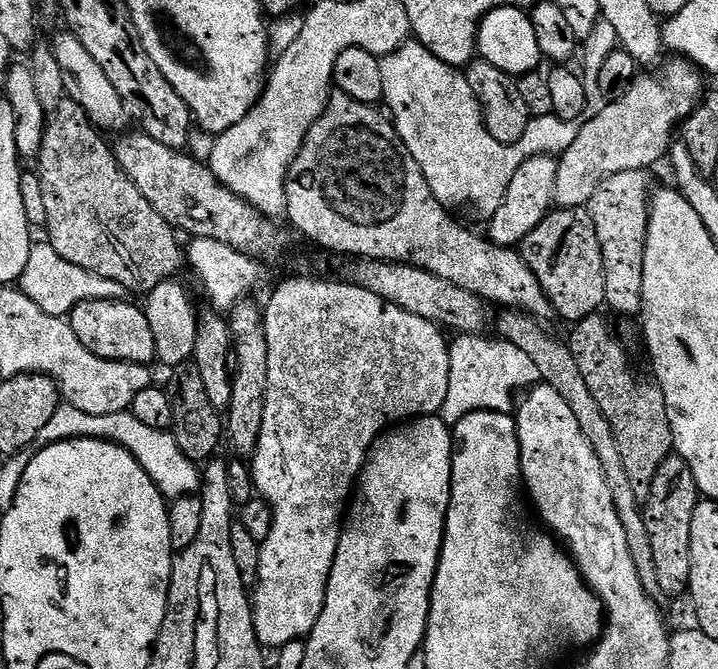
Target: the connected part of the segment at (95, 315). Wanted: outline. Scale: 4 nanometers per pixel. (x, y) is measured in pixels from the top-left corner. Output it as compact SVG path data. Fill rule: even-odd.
M127 299L87 300L74 306L67 317L68 325L74 330L78 342L82 342L82 346L86 346L86 350L98 358L151 365L156 360L156 347L150 322L139 303L128 303Z

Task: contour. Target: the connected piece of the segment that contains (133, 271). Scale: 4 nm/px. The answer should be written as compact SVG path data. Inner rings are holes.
M65 98L58 106L58 110L54 110L47 117L47 124L44 127L44 137L42 138L41 150L38 157L38 175L42 184L42 195L46 202L46 225L47 243L54 246L54 250L58 250L58 254L62 254L62 258L66 258L66 262L74 262L74 266L82 266L82 270L86 270L90 274L98 274L98 278L110 278L110 282L118 282L123 286L125 293L141 292L147 294L153 292L162 282L179 277L181 274L180 267L183 269L186 264L186 252L180 248L181 237L178 235L177 229L166 222L166 218L162 218L162 214L158 214L158 210L154 210L154 206L150 206L150 202L146 202L146 198L142 198L142 190L138 190L134 186L134 182L123 172L122 166L116 161L116 153L113 145L103 140L101 129L93 124L92 119L86 114L86 110L82 110L82 106L78 106L78 102Z

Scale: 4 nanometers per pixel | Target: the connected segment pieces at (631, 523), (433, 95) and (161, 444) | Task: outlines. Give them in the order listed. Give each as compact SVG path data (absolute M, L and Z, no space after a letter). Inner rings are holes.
M504 310L501 316L494 320L494 328L498 331L499 339L509 340L522 350L538 366L541 381L550 385L566 402L570 402L570 410L574 410L574 418L578 418L578 427L586 434L586 442L594 450L598 462L602 462L602 474L606 474L606 486L610 490L610 498L614 498L614 510L618 510L618 519L622 522L622 530L626 530L626 542L630 546L630 554L634 558L634 566L638 566L638 574L642 578L642 586L648 593L660 592L658 574L654 574L654 550L650 546L650 530L646 530L644 509L641 493L630 482L626 474L626 465L622 463L622 453L618 450L618 442L614 438L614 430L610 422L606 422L606 414L602 414L602 406L594 399L594 394L586 387L578 365L574 363L574 354L570 354L567 343L547 332L545 325L534 316L519 310Z
M415 42L406 43L397 52L383 57L380 69L384 87L382 100L383 103L388 103L387 111L396 126L400 141L410 150L414 162L418 162L434 198L452 210L457 210L463 204L473 204L484 218L492 217L506 197L510 178L514 178L518 166L535 156L559 157L570 150L570 146L574 146L574 138L578 138L584 125L583 119L563 120L554 114L533 116L526 126L526 134L522 134L518 142L503 144L489 134L484 124L484 112L474 90L470 90L467 75L461 69L451 68L446 62L434 58L426 46Z
M67 402L61 403L58 410L54 410L54 418L46 422L42 434L38 434L35 442L37 449L49 448L63 440L108 440L125 448L150 474L154 486L158 486L160 493L169 501L177 500L179 496L194 496L200 491L202 472L197 461L186 458L182 449L178 447L175 435L171 431L153 430L146 426L129 410L118 414L86 414L86 410L78 410L78 406Z

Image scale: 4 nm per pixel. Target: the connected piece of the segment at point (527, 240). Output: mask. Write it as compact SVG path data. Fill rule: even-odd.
M587 207L550 211L530 234L526 234L518 245L518 251L526 266L534 270L534 278L538 278L542 290L546 290L546 298L550 298L557 317L575 322L597 315L605 307L606 278L602 246Z

